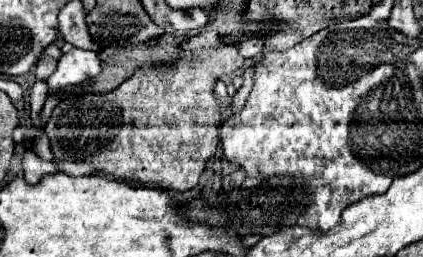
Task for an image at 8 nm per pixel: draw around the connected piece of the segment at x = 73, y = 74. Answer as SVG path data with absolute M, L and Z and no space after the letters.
M73 48L71 52L61 56L57 70L53 72L53 76L47 78L47 84L49 90L61 90L73 84L81 84L97 76L99 72L101 72L101 60L97 52Z

